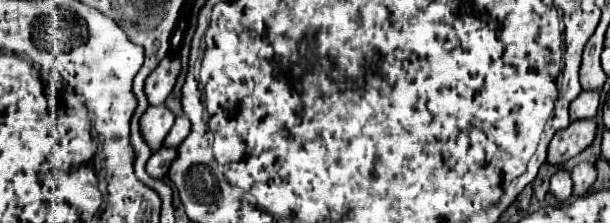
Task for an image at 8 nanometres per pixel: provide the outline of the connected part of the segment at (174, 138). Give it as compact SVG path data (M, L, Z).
M178 117L170 129L170 133L166 135L164 143L166 147L178 147L178 143L182 143L182 139L186 139L186 135L190 133L190 121L186 117Z

